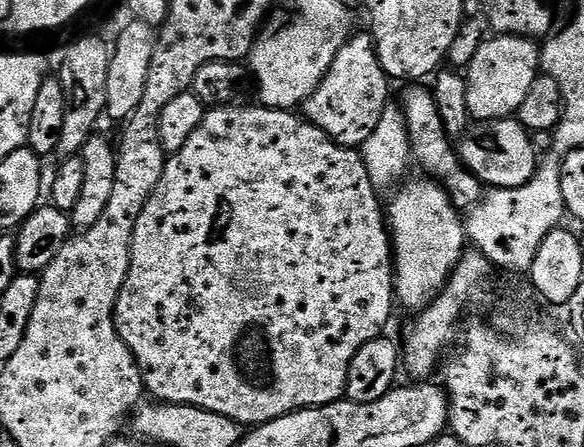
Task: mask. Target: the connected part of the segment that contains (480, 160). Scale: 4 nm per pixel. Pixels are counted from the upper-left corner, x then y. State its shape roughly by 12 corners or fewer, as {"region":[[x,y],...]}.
{"region":[[517,119],[475,123],[460,159],[483,185],[524,186],[538,170]]}

